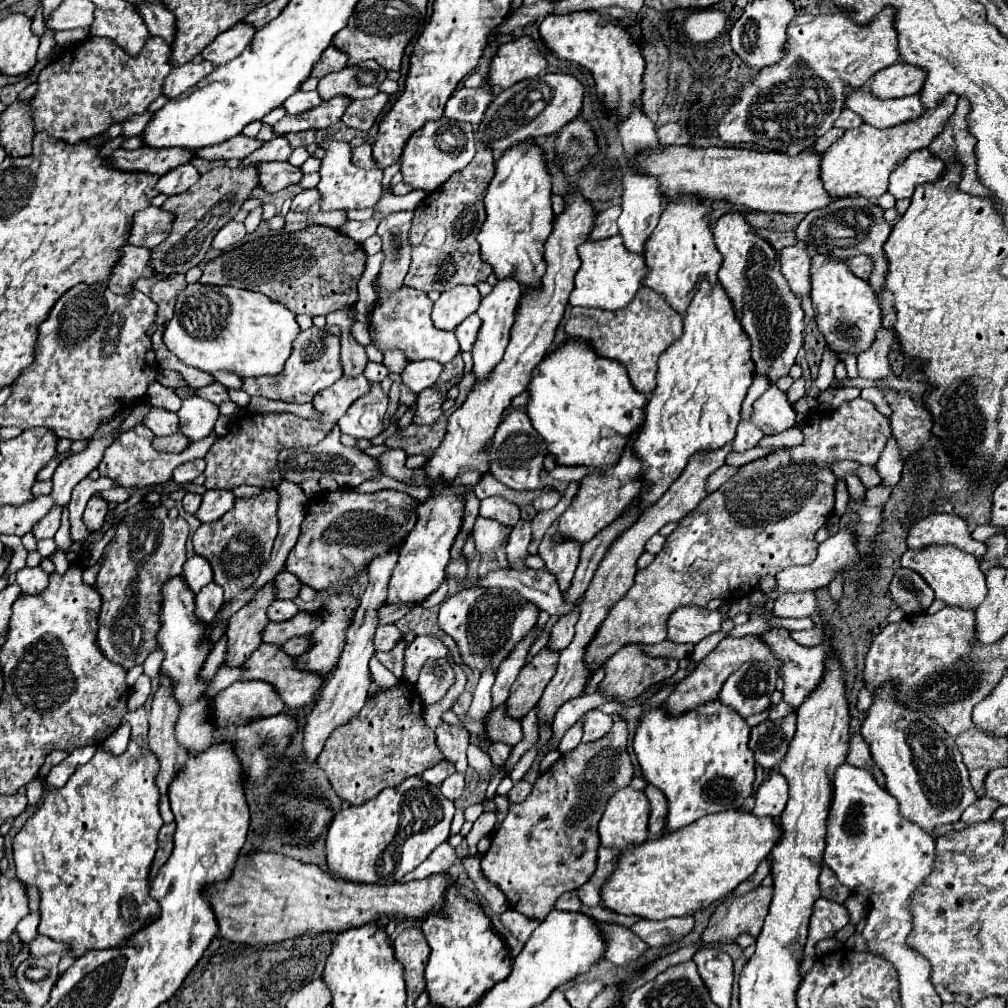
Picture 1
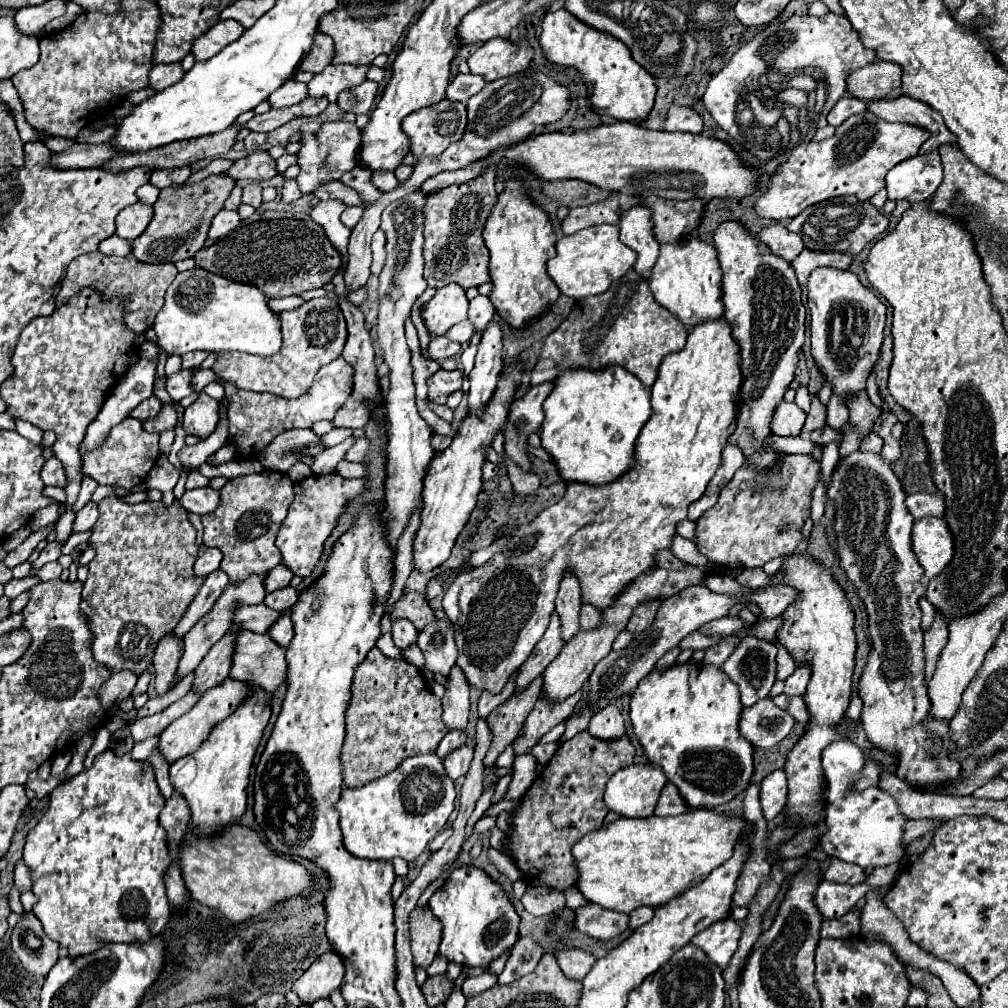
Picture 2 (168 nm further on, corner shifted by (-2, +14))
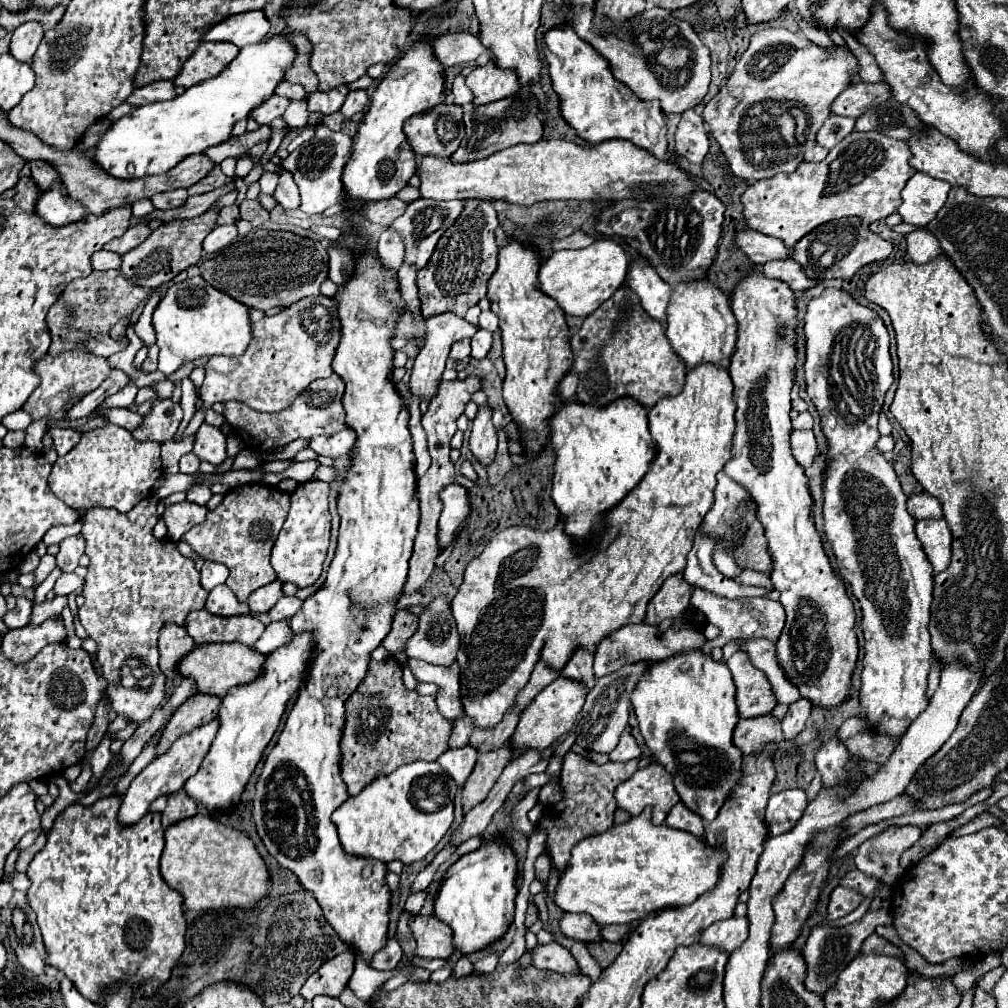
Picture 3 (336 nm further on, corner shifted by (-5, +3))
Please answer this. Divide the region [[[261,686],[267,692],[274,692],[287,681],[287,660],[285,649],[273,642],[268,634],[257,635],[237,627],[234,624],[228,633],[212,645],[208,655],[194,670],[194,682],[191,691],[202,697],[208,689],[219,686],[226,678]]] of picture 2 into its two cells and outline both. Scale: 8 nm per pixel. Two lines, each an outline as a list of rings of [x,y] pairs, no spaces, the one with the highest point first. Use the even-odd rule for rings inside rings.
[[[234,624],[221,640],[212,645],[208,655],[194,670],[191,691],[202,697],[208,689],[219,686],[229,677],[234,653],[235,632],[238,629],[237,624]]]
[[[239,628],[235,632],[234,653],[232,654],[229,678],[261,686],[270,693],[274,692],[278,686],[287,681],[285,649],[273,642],[268,634],[257,635],[257,633]]]

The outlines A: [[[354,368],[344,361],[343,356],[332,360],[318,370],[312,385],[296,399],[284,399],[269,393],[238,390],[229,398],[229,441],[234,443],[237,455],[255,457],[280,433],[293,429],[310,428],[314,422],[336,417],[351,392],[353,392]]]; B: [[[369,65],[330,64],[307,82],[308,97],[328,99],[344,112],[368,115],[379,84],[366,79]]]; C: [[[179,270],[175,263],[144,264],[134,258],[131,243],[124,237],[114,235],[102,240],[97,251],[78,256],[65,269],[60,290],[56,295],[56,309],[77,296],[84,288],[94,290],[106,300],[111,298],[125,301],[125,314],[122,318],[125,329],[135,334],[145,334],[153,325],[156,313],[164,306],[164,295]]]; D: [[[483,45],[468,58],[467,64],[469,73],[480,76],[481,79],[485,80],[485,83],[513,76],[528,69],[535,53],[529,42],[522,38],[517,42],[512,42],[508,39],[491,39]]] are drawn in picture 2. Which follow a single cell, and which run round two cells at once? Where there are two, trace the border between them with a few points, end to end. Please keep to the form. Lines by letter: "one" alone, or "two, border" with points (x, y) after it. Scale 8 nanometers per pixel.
A: one
B: two, border (366, 79), (351, 87), (345, 87), (338, 94), (337, 102)
C: two, border (97, 251), (120, 256), (130, 253)
D: one

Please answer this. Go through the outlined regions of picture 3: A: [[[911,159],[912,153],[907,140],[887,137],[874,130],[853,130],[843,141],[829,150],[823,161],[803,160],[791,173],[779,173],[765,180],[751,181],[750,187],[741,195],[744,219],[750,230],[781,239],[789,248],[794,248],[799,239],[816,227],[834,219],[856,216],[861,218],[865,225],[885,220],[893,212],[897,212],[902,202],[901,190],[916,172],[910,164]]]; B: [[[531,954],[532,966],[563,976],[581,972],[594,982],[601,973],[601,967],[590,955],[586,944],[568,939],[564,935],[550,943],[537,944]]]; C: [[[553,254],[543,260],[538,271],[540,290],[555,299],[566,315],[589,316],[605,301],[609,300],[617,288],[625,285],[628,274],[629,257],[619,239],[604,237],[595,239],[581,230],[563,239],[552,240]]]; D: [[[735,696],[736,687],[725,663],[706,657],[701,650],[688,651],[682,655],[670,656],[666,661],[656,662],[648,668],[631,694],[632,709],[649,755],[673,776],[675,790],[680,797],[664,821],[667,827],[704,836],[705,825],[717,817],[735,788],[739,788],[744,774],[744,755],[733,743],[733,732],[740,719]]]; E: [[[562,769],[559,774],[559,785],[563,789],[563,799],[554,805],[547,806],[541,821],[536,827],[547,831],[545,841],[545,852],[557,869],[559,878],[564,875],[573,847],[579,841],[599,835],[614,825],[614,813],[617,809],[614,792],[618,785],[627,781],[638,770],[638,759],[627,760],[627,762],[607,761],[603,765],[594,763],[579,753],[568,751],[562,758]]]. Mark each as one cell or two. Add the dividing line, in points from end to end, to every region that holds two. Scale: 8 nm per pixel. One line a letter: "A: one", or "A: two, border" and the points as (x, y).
A: one
B: two, border (557, 939), (572, 954), (581, 971)
C: two, border (596, 240), (582, 248), (565, 248), (554, 251)
D: two, border (680, 799), (693, 811), (705, 824)
E: one

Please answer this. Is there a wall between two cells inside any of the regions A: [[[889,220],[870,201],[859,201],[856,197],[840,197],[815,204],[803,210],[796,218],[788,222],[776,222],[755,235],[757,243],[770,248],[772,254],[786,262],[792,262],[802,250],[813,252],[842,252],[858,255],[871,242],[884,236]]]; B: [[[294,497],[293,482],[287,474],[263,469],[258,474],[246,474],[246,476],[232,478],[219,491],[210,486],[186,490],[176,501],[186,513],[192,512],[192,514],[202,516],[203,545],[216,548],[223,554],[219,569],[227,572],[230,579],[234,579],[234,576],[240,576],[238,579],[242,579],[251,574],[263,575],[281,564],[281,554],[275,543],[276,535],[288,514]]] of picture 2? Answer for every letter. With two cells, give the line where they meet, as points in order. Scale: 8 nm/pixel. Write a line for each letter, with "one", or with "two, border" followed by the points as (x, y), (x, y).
A: two, border (786, 222), (786, 226), (799, 236), (805, 248)
B: two, border (219, 491), (219, 502), (215, 508), (202, 516)

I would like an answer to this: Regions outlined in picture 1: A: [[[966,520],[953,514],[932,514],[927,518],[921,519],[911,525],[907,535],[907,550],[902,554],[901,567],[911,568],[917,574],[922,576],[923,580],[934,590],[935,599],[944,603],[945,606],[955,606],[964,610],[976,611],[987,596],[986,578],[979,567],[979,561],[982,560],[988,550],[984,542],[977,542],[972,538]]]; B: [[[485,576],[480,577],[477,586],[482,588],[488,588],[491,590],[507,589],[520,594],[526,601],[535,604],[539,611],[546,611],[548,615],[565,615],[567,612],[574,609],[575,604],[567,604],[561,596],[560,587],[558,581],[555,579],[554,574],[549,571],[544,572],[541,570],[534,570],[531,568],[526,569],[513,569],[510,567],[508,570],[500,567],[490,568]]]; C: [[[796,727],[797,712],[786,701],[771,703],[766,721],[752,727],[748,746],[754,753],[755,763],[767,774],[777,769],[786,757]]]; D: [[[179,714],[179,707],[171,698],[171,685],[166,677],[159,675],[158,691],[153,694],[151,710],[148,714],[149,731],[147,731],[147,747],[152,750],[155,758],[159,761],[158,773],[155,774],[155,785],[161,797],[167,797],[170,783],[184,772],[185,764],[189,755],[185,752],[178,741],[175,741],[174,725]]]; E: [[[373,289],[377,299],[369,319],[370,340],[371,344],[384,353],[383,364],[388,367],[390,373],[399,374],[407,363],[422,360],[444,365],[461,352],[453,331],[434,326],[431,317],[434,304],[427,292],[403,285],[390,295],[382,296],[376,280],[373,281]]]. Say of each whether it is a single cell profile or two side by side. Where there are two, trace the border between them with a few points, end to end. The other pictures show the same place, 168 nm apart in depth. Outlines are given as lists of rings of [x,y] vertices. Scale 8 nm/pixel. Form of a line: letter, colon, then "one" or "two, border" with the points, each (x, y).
A: two, border (907, 548), (910, 547), (916, 550), (935, 544), (952, 545), (971, 553), (978, 561)
B: one
C: two, border (793, 710), (774, 722), (766, 719)
D: one
E: two, border (384, 353), (390, 349), (397, 349), (407, 362)

